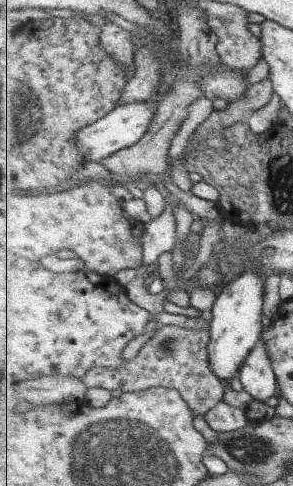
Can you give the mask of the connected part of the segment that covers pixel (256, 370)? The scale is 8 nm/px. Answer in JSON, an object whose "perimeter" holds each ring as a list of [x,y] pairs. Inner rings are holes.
{"perimeter":[[[263,335],[248,359],[244,360],[243,367],[238,371],[243,389],[253,399],[266,401],[276,391],[277,375],[268,353],[267,343]]]}

